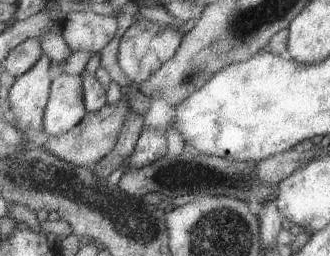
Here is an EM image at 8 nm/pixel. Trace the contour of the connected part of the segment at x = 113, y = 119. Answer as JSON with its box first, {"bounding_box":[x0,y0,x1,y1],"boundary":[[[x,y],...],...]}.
{"bounding_box":[43,90,130,167],"boundary":[[[121,90],[121,97],[116,103],[106,103],[100,110],[96,112],[86,112],[84,116],[64,134],[56,136],[48,135],[43,147],[56,158],[64,160],[66,164],[72,164],[72,166],[88,167],[97,163],[103,156],[106,156],[112,146],[116,144],[116,139],[126,114],[130,110],[130,104],[128,104],[128,98],[126,98],[126,92]]]}

